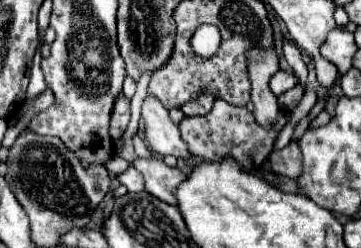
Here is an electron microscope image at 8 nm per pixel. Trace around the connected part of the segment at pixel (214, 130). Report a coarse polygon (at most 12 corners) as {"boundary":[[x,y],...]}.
{"boundary":[[218,99],[180,133],[196,157],[232,157],[256,173],[290,121],[262,129],[244,107]]}

